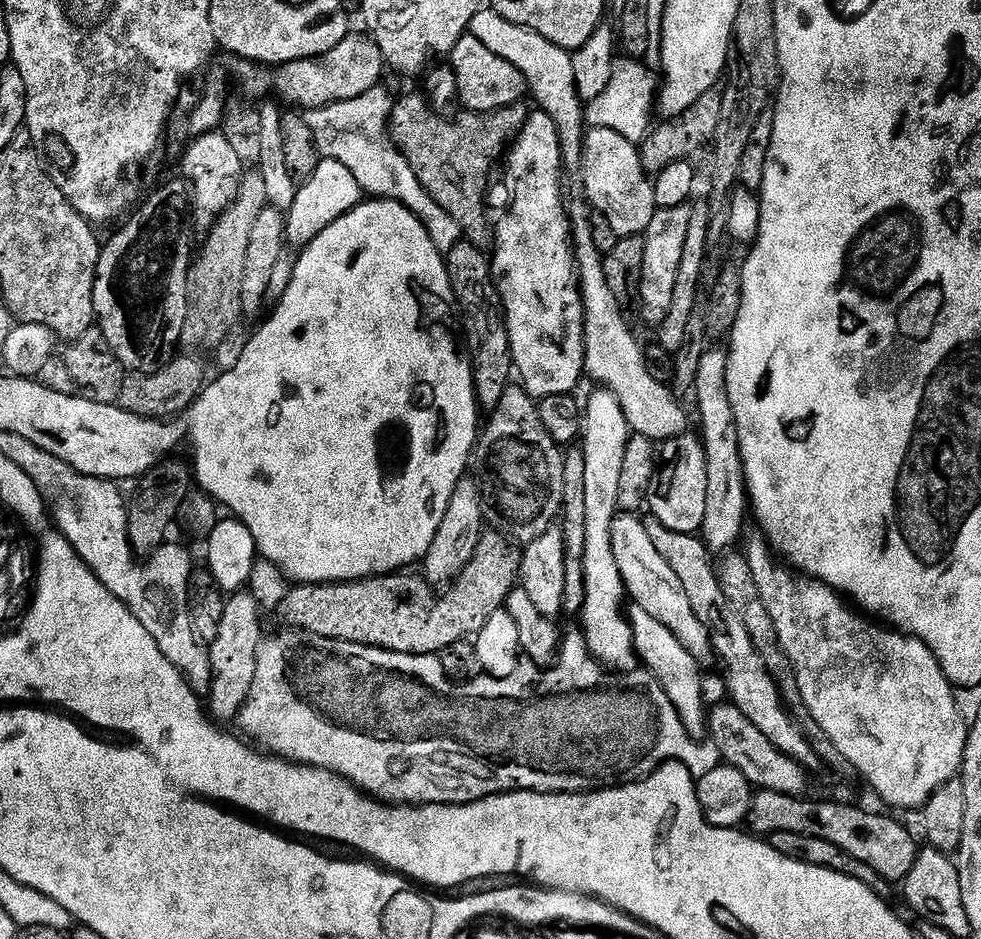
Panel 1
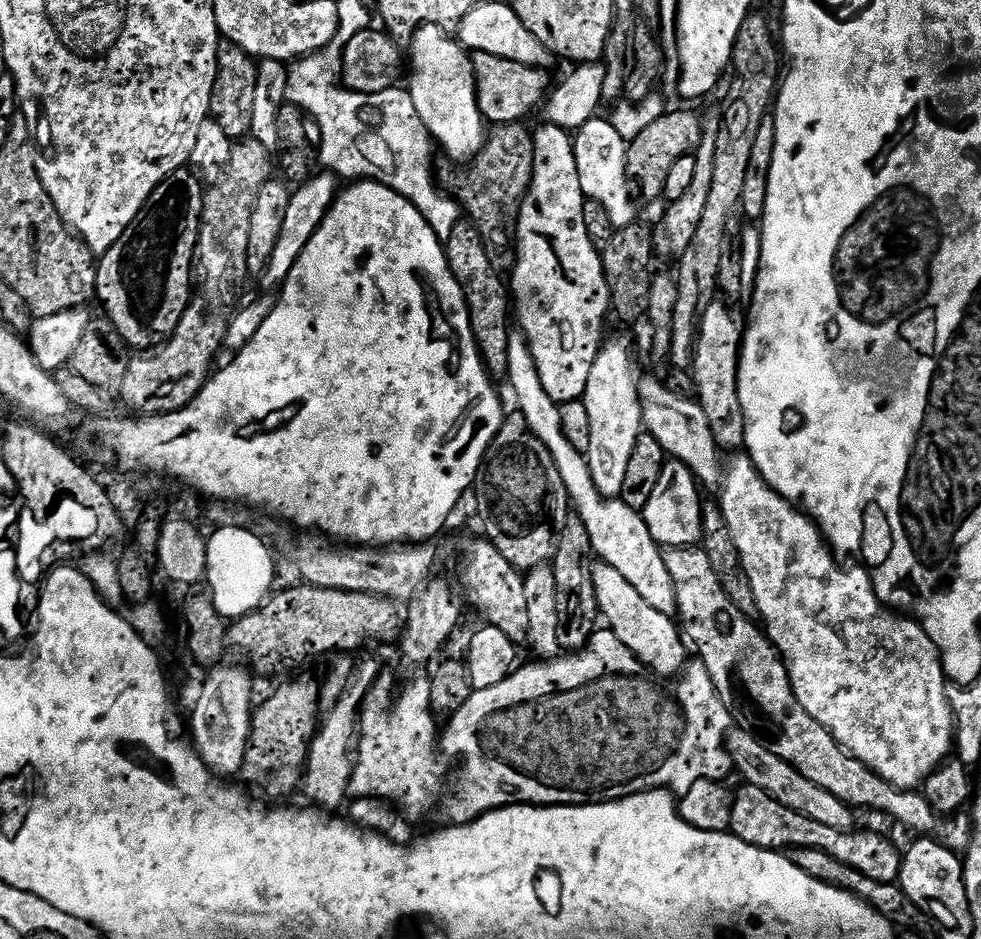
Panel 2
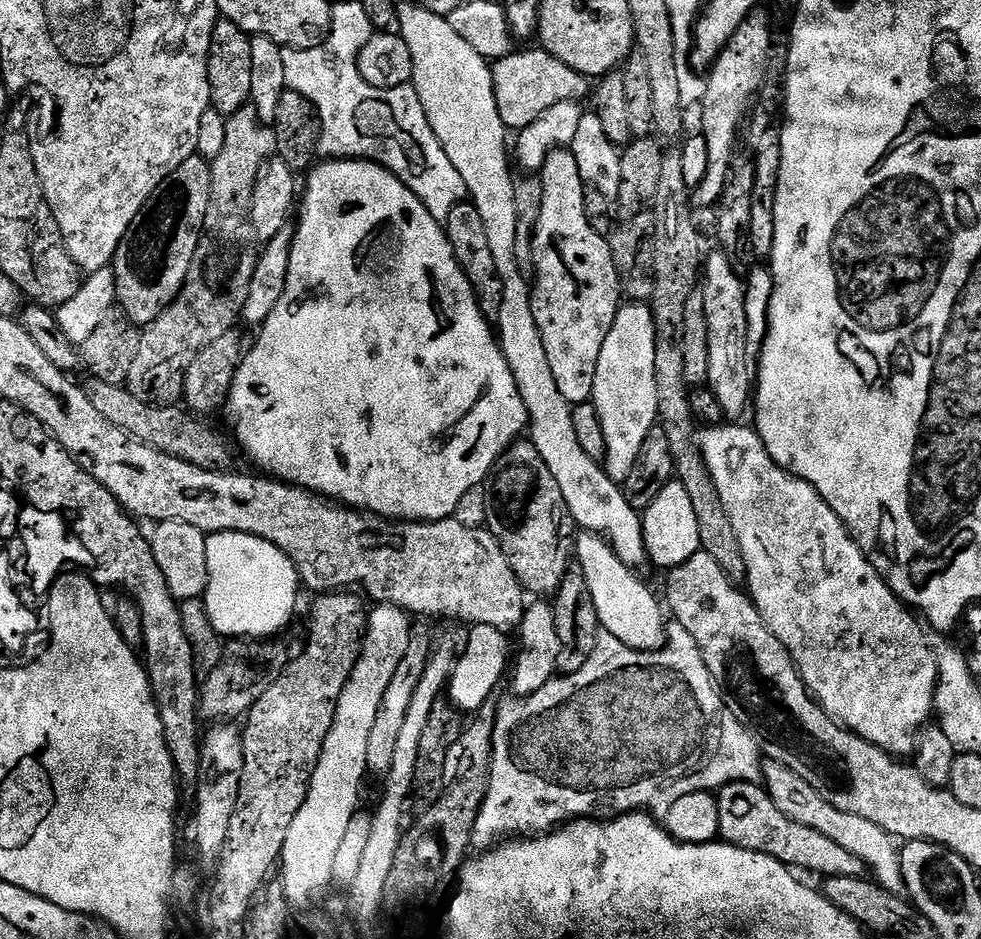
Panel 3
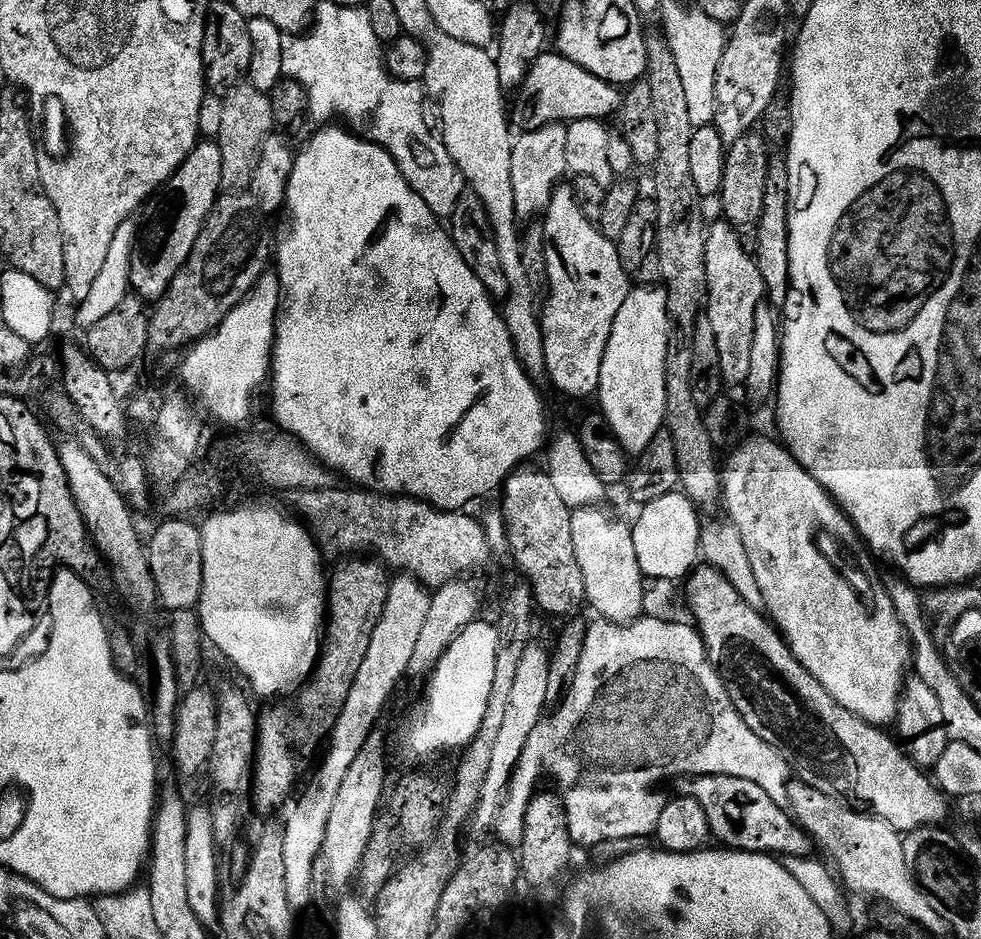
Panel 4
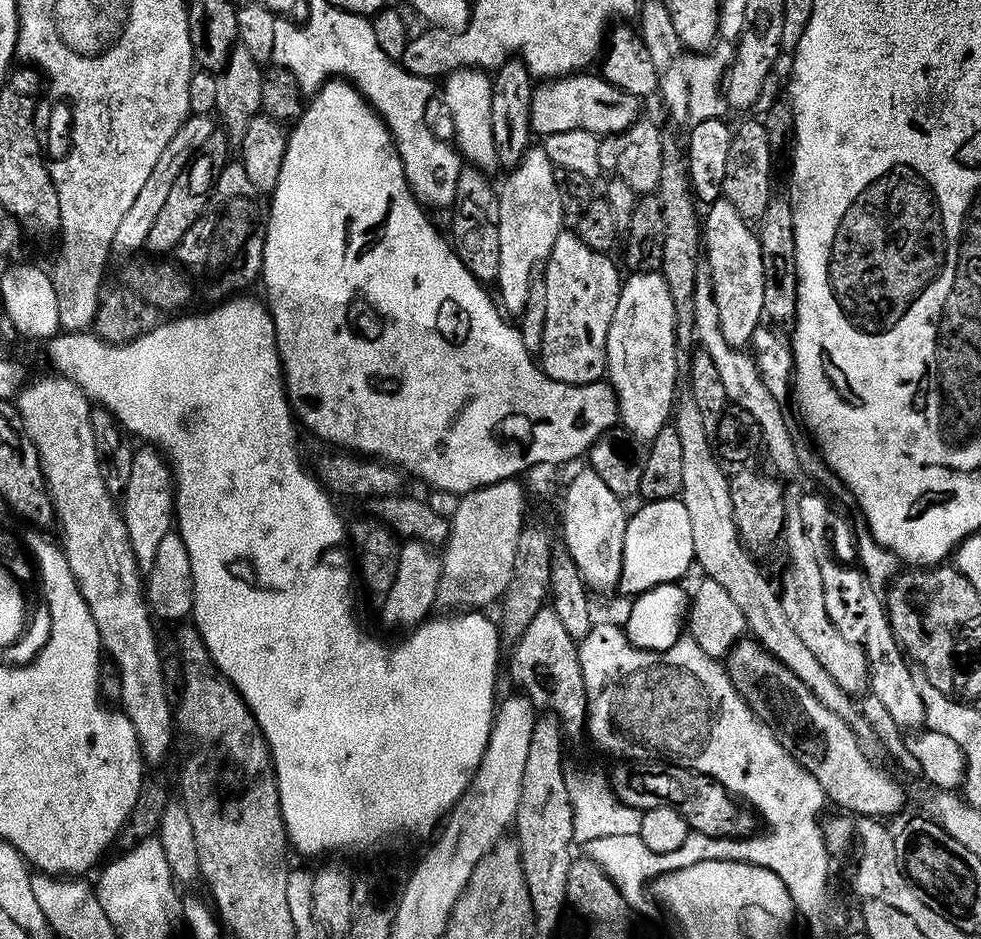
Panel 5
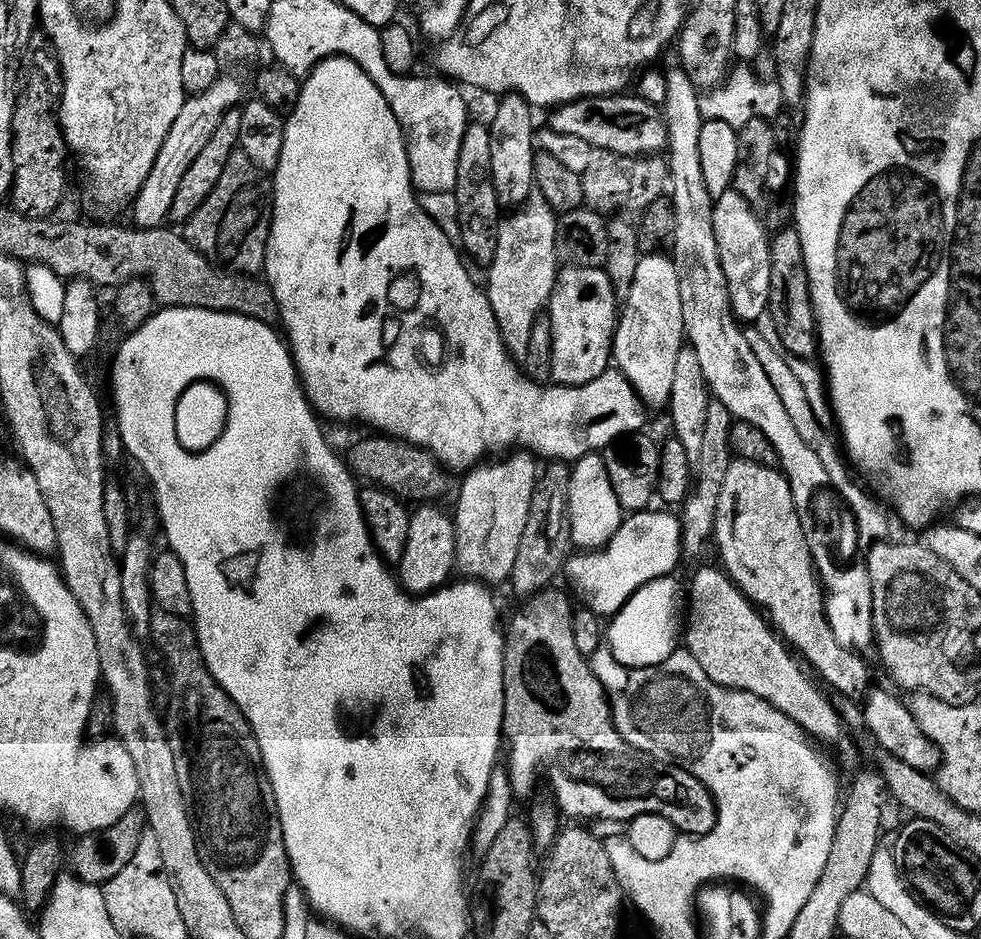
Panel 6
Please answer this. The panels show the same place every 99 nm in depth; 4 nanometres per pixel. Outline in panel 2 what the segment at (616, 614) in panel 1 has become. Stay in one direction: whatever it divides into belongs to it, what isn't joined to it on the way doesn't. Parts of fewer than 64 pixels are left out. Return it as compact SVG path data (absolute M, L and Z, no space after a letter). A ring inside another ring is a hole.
M611 340L594 358L594 370L590 370L583 401L590 413L590 450L586 455L594 484L604 496L618 498L630 467L630 454L634 454L634 444L644 428L644 411L640 405L642 376L636 373L632 348L624 340Z

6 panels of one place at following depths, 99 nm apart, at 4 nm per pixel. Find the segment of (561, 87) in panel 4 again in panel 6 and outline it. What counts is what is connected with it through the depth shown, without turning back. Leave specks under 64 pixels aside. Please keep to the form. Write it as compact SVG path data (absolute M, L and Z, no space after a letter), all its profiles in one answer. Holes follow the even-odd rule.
M615 94L586 96L581 100L562 104L551 113L551 131L558 134L574 134L580 136L594 150L614 152L619 156L654 156L663 153L668 147L668 127L664 121L663 111L657 105L651 104L639 94Z

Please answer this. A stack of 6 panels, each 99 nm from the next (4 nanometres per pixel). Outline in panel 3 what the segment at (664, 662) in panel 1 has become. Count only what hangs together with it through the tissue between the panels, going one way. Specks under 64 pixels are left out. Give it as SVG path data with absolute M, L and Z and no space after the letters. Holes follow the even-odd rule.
M581 531L575 537L574 556L577 561L580 559L578 567L590 588L599 627L631 648L655 649L666 636L666 612L662 604L660 609L655 594L636 577L637 573L616 556L604 537L594 532Z

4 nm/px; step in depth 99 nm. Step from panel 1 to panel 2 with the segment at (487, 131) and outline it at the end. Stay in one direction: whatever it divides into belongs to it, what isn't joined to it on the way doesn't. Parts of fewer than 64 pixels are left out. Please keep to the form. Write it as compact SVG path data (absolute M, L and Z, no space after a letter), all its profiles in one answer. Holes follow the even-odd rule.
M501 124L487 133L484 149L474 157L474 163L464 172L464 176L456 176L452 180L450 192L460 201L461 209L467 219L476 225L482 234L492 265L501 274L511 273L516 267L515 255L510 254L514 244L513 220L520 214L520 203L528 194L534 174L534 142L533 133L528 132L529 125Z

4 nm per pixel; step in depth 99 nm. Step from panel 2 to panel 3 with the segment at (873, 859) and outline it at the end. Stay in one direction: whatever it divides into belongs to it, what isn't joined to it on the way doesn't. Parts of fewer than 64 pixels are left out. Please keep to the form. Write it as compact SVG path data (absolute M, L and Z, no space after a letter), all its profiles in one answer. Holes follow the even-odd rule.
M733 780L718 792L719 839L736 844L751 852L765 852L779 864L805 868L808 872L820 872L824 876L855 876L862 865L854 854L850 854L818 830L804 826L778 810L774 798L767 788L751 780Z

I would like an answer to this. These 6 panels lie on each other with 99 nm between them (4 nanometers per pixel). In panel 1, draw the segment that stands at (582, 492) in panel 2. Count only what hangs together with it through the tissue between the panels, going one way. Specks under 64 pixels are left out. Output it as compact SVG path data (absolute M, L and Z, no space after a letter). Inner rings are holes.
M636 514L617 515L612 523L610 539L614 541L614 558L618 561L618 572L622 574L622 582L631 603L646 610L650 618L662 622L662 626L666 626L670 634L674 634L674 638L678 638L678 642L682 642L682 646L690 650L694 659L711 661L714 656L712 635L698 618L698 614L694 614L694 606L690 606L690 598L686 598L686 590L682 582L678 582L674 570L670 570L666 558L662 558L662 554L658 554L658 549L650 542L644 520Z

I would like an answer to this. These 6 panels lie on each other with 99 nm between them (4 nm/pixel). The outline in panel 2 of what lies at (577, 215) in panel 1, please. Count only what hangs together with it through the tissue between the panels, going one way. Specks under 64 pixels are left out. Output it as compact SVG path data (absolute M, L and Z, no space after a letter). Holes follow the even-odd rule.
M644 378L640 381L640 405L644 411L644 428L658 438L665 454L682 461L701 481L719 478L722 452L699 402L678 398L678 394L670 391L663 379Z

